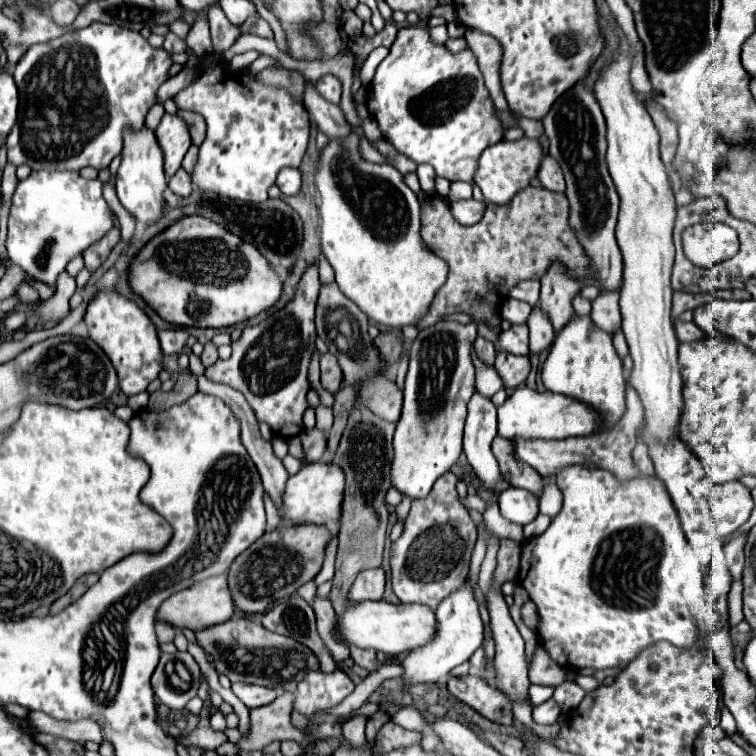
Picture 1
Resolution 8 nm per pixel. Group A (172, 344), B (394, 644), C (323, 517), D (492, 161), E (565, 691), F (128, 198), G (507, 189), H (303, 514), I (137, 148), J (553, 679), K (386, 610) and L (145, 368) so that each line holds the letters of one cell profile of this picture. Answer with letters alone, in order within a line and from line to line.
A
B K
C H
D G
E
F I
J
L

